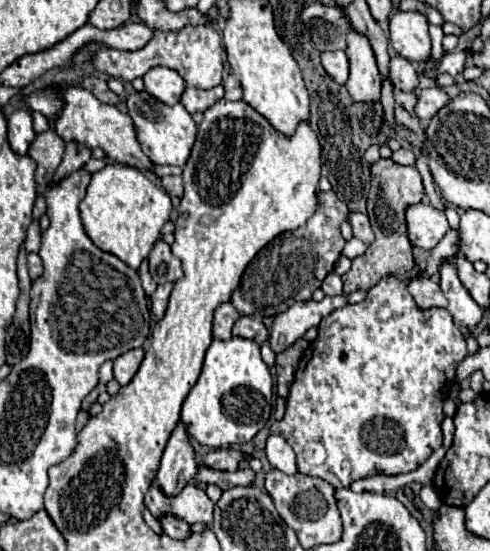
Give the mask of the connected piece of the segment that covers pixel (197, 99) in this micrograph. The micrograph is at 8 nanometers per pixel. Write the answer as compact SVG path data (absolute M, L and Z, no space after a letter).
M222 84L217 85L215 89L203 91L203 89L185 89L183 97L181 97L181 105L189 111L189 113L205 113L211 105L215 105L221 97L224 96L224 87Z

